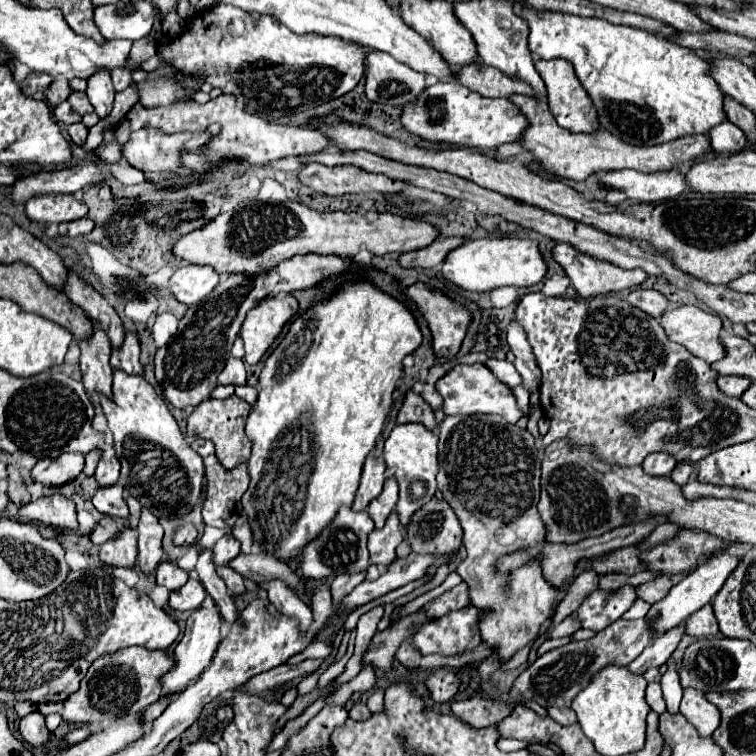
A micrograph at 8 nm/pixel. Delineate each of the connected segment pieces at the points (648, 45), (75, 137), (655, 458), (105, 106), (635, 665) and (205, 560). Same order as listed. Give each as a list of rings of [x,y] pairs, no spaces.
[[[527,6],[517,8],[517,14],[529,26],[529,50],[537,58],[565,58],[573,62],[577,78],[583,82],[599,112],[599,122],[603,130],[611,132],[613,136],[635,146],[655,146],[689,134],[705,134],[709,132],[709,128],[717,126],[717,122],[725,120],[723,92],[709,76],[709,64],[695,56],[693,50],[667,42],[647,30],[617,26],[603,18],[557,14],[549,10],[539,12]]]
[[[77,122],[77,124],[71,124],[71,126],[67,128],[67,132],[69,132],[71,140],[73,140],[77,146],[81,146],[81,144],[85,142],[87,134],[89,134],[89,128],[87,128],[83,122]]]
[[[653,452],[643,460],[643,470],[651,476],[669,476],[671,470],[675,468],[675,458],[665,452]]]
[[[103,70],[101,74],[93,74],[93,78],[89,78],[87,82],[89,82],[89,86],[87,86],[89,102],[93,104],[95,114],[103,120],[113,110],[115,90],[113,90],[113,84],[111,84],[111,76],[105,74],[105,70]]]
[[[679,624],[667,630],[665,634],[661,634],[643,650],[643,654],[637,660],[629,664],[629,670],[633,670],[635,674],[643,674],[653,666],[663,666],[667,658],[673,654],[673,650],[677,648],[677,644],[681,642],[683,634],[685,634],[685,624]]]
[[[211,548],[201,550],[199,560],[197,560],[197,566],[195,566],[195,572],[199,574],[199,580],[203,582],[205,590],[209,592],[209,596],[219,604],[221,614],[223,614],[223,618],[229,622],[229,626],[241,622],[239,610],[237,610],[237,606],[235,606],[235,600],[233,600],[233,596],[227,592],[225,582],[219,578],[219,574],[217,574],[217,570],[215,570],[215,564],[213,564],[213,558],[211,558]]]

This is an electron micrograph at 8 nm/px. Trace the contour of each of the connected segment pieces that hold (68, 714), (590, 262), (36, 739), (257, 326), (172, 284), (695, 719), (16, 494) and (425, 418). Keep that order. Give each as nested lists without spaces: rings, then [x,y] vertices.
[[[131,646],[113,654],[97,658],[87,676],[81,680],[81,688],[65,700],[63,720],[71,724],[101,724],[127,714],[139,714],[163,696],[161,678],[175,666],[175,658],[163,650],[147,650],[143,646]]]
[[[557,244],[553,248],[553,258],[565,268],[577,294],[583,298],[591,298],[591,296],[599,296],[599,294],[607,294],[607,292],[617,292],[617,290],[631,290],[647,280],[647,274],[641,268],[633,268],[633,270],[619,268],[607,260],[599,260],[599,258],[593,258],[585,252],[579,252],[571,244]]]
[[[31,712],[19,722],[19,732],[21,736],[35,748],[43,746],[49,738],[49,730],[45,726],[45,716],[41,712]]]
[[[291,294],[271,296],[247,312],[247,318],[239,330],[245,342],[245,362],[257,364],[259,358],[273,344],[285,322],[297,312],[297,300]]]
[[[185,264],[177,268],[177,272],[169,280],[169,290],[175,300],[191,306],[203,300],[219,282],[217,272],[211,266]]]
[[[685,688],[683,690],[681,714],[699,730],[701,736],[711,736],[721,722],[719,708],[713,706],[705,698],[705,692],[695,690],[695,688]]]
[[[9,480],[7,494],[9,494],[9,500],[11,500],[15,506],[23,506],[23,504],[27,504],[29,498],[31,498],[25,484],[17,484],[17,482],[11,482],[11,480]]]
[[[407,392],[405,402],[397,416],[397,424],[409,424],[409,422],[419,422],[427,430],[435,428],[435,416],[433,416],[431,406],[415,392]]]

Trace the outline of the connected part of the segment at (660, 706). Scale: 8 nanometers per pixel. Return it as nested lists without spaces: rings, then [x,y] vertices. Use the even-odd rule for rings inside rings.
[[[649,682],[649,686],[647,686],[647,704],[649,704],[657,714],[663,714],[663,712],[665,712],[665,700],[663,700],[659,682]]]

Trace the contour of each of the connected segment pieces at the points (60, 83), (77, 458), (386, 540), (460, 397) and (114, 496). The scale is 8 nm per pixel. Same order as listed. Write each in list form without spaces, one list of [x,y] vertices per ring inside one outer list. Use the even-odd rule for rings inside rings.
[[[55,76],[55,80],[51,82],[49,90],[45,92],[45,98],[47,98],[47,102],[55,108],[55,106],[59,106],[61,102],[65,102],[71,92],[73,92],[73,90],[71,90],[71,86],[69,86],[69,80],[67,80],[65,76]]]
[[[65,452],[61,458],[55,460],[39,460],[31,472],[35,482],[41,482],[45,486],[63,486],[71,480],[75,480],[85,466],[83,454]]]
[[[391,514],[381,530],[373,530],[369,534],[371,562],[389,566],[395,560],[395,548],[401,544],[401,540],[403,540],[403,532],[399,524],[399,516]]]
[[[459,364],[453,370],[449,370],[439,382],[437,382],[437,390],[443,396],[443,400],[447,402],[447,414],[499,414],[503,416],[509,424],[517,424],[519,418],[523,418],[525,414],[519,410],[517,400],[511,392],[509,386],[505,386],[487,366],[483,364],[473,364],[473,366],[465,366]]]
[[[119,484],[99,488],[93,496],[93,506],[101,514],[107,514],[115,520],[127,520],[129,518],[129,510],[127,510],[127,504],[123,498],[123,488]]]

